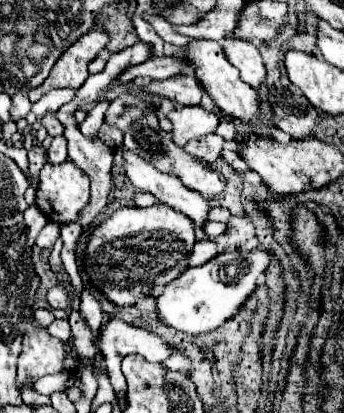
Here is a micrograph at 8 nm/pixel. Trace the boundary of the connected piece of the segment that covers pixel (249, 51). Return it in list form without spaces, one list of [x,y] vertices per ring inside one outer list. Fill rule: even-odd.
[[[233,34],[225,36],[223,50],[229,62],[241,72],[241,80],[253,86],[255,90],[259,90],[267,78],[267,70],[265,70],[261,52],[251,42],[241,42],[233,38]]]

